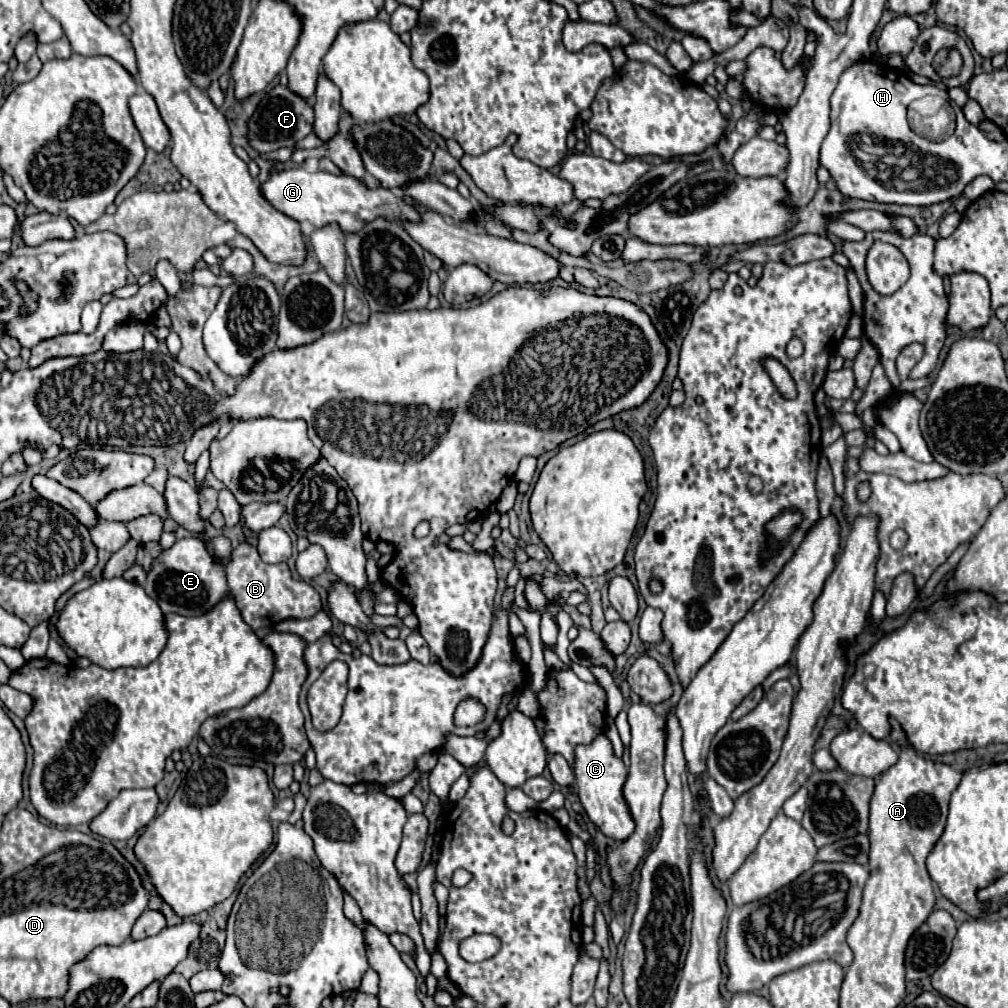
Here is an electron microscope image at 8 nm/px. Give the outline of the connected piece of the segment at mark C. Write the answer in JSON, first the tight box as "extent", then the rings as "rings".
{"extent":[573,733,633,841],"rings":[[[599,733],[589,745],[577,745],[575,747],[575,761],[573,761],[573,773],[577,783],[577,793],[581,799],[581,805],[587,813],[587,817],[609,837],[621,841],[627,839],[633,833],[633,819],[629,815],[627,803],[621,795],[621,787],[627,777],[627,767],[619,757],[615,757],[613,745],[607,739],[605,733]]]}

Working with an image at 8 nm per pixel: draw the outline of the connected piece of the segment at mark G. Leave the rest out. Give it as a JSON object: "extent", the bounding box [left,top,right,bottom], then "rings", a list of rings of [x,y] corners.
{"extent":[261,167,421,233],"rings":[[[303,167],[283,169],[269,175],[269,179],[261,185],[261,191],[275,209],[299,223],[309,221],[317,229],[337,223],[343,233],[357,233],[365,227],[365,223],[377,217],[391,221],[421,221],[419,209],[401,199],[401,195],[395,195],[391,189],[385,187],[369,189],[365,183],[349,175],[333,175],[323,171],[309,173]]]}

